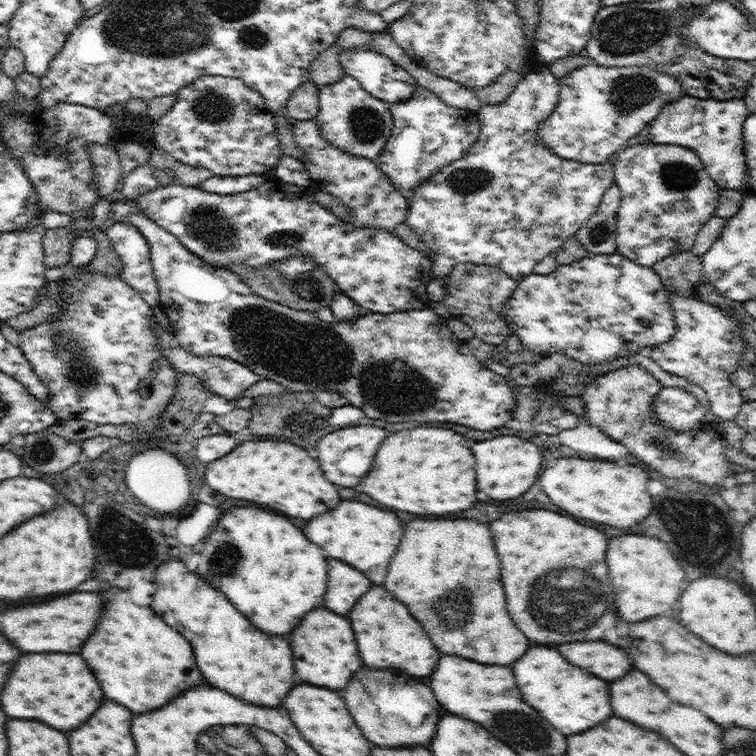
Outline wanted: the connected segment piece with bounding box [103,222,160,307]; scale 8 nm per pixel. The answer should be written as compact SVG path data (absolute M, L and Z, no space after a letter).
M114 222L103 229L123 264L120 277L151 307L158 306L159 288L151 265L148 239L128 222Z

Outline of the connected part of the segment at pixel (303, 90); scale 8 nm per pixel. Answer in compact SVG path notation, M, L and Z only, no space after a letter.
M311 81L304 82L288 100L287 116L296 121L314 119L319 111L320 88Z

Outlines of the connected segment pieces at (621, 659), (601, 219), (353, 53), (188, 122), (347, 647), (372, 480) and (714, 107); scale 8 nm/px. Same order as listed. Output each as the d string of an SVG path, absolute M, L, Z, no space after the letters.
M568 642L556 648L570 664L588 670L602 680L622 678L630 666L630 658L624 650L606 642Z
M614 182L606 189L602 203L595 214L577 231L575 237L590 253L614 254L617 252L617 210L621 190Z
M360 48L348 51L342 49L339 61L345 75L352 76L356 81L360 82L360 85L372 97L377 97L388 104L408 101L408 98L414 94L414 90L418 87L414 78L406 70L396 65L396 62L390 57L379 54L373 48Z
M204 75L184 86L178 93L176 104L155 121L152 140L155 149L170 153L190 166L201 166L216 176L270 175L282 156L278 139L278 125L260 93L248 88L240 79Z
M326 608L310 610L302 624L292 632L290 638L292 654L294 654L294 668L302 682L326 686L330 690L340 690L348 684L348 680L362 668L362 660L358 656L354 632L350 622Z
M448 428L400 430L380 444L368 480L362 480L362 492L388 508L410 514L442 516L468 510L476 502L474 456L464 436Z
M682 96L666 104L650 123L650 142L660 145L685 146L693 150L703 162L707 173L721 189L739 190L747 183L743 126L749 112L740 98L728 101Z

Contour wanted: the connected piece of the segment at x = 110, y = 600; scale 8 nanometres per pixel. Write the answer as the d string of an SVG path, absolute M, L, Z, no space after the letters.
M120 590L118 594L104 592L102 596L102 618L80 654L98 678L106 698L140 714L152 712L168 704L168 698L176 698L184 690L200 684L202 674L196 668L190 642L186 642L148 606L134 604L126 590Z

